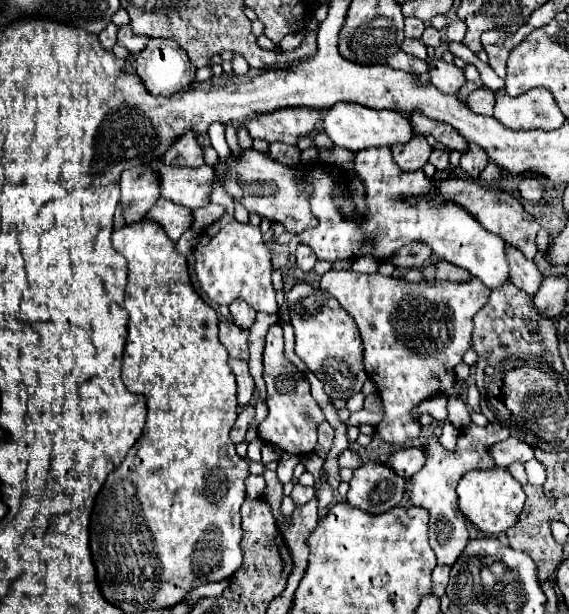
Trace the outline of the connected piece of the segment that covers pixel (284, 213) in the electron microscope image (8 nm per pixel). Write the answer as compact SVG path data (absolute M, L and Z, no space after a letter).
M249 148L249 150L241 150L239 156L235 156L231 152L225 162L219 160L213 166L213 172L215 172L213 188L217 188L221 182L225 182L225 190L235 202L243 204L249 212L255 212L261 218L267 218L269 222L283 224L287 232L299 234L317 224L317 218L309 212L309 192L299 194L299 190L293 182L301 174L299 168L283 166L279 162L273 162L269 158L269 154Z

